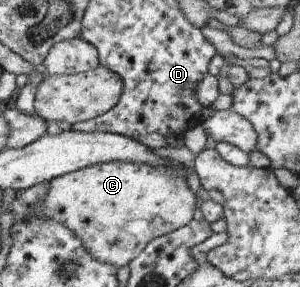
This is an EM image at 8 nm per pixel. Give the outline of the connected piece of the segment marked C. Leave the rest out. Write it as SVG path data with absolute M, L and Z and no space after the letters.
M112 161L91 164L50 180L43 203L39 201L29 217L38 212L39 217L65 225L81 239L91 257L120 269L150 241L193 220L198 203L185 177L173 167Z

